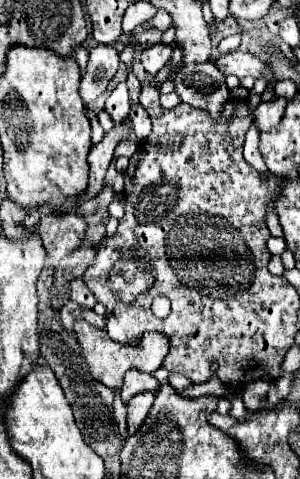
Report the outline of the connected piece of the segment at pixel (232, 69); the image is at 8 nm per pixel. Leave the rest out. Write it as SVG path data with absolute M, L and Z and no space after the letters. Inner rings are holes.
M242 51L226 53L226 55L220 57L220 69L222 69L224 75L236 75L238 79L248 77L248 75L254 77L254 79L264 77L268 87L272 87L272 89L274 89L274 85L278 81L274 77L272 67L264 59L260 59L260 57L252 55L252 53L242 53Z

